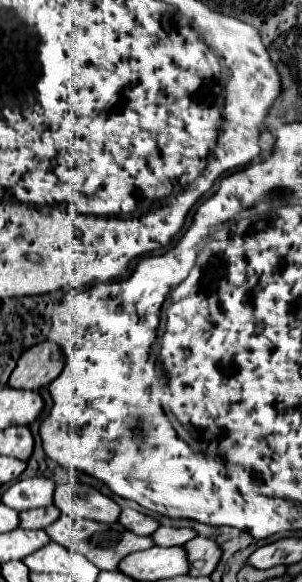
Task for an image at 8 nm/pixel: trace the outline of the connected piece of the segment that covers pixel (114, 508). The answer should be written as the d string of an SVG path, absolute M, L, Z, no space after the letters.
M80 483L58 485L54 493L54 503L58 509L62 509L62 513L74 515L78 519L114 523L120 515L120 507L108 495Z

